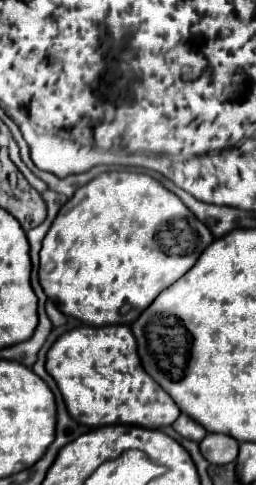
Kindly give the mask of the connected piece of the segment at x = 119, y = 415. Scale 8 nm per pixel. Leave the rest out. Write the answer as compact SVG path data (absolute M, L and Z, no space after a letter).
M79 326L63 336L47 352L47 372L63 394L67 412L87 428L129 424L141 428L171 426L181 414L177 404L143 370L137 356L135 336L129 326Z

